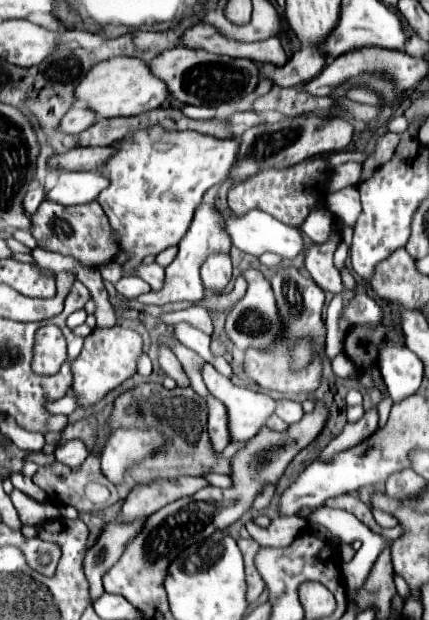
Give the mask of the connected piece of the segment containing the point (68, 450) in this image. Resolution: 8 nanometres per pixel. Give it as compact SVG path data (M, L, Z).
M75 439L75 441L67 441L63 447L55 449L55 457L59 463L67 465L69 469L77 469L87 459L87 449L79 439Z

